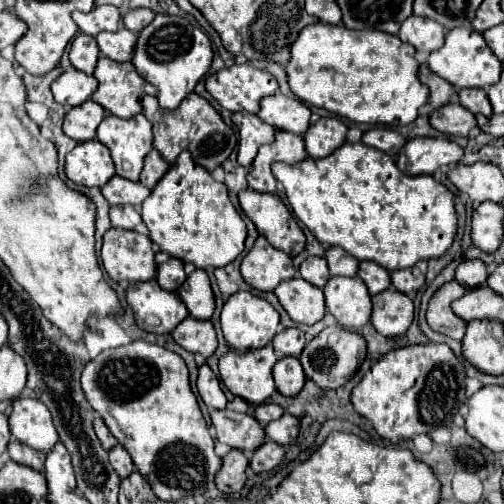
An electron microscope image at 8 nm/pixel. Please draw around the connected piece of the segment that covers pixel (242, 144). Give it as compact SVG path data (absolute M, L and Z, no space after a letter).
M236 112L236 114L232 114L232 120L238 126L238 134L240 134L238 162L248 168L252 164L252 160L256 158L258 148L262 144L268 144L274 140L274 128L270 128L270 124L262 122L256 114Z

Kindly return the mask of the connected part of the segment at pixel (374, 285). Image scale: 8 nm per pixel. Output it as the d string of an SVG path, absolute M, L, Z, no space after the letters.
M362 262L358 268L358 276L364 280L364 284L368 286L368 292L380 294L390 286L390 274L386 272L386 268L378 266L378 264L370 264L370 262Z

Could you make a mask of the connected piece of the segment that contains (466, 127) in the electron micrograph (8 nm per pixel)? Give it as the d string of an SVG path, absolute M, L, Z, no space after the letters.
M450 102L430 114L430 124L444 134L468 136L470 130L476 128L476 116L460 104Z

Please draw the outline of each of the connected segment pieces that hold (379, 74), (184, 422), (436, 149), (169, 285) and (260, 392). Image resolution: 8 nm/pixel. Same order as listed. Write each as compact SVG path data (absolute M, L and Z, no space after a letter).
M310 24L290 48L288 84L290 90L306 104L314 104L332 114L362 124L382 124L390 128L406 126L418 118L420 106L428 102L428 88L418 78L418 62L414 58L416 48L402 42L398 36L380 30L348 30L346 26Z
M144 340L104 350L86 364L82 372L82 390L90 406L100 412L110 432L128 450L138 472L148 480L160 500L176 502L188 496L206 494L208 484L214 482L214 476L222 466L222 458L214 454L214 438L208 434L208 424L190 388L188 368L178 354Z
M412 138L396 158L404 174L434 174L434 170L456 164L462 158L462 148L448 138Z
M170 258L168 262L160 264L158 272L156 272L156 280L164 290L178 290L182 286L182 282L186 280L184 262L178 258Z
M272 344L250 352L228 350L220 358L220 378L236 398L244 398L248 404L258 406L276 390L272 380L272 366L276 360L278 356Z

